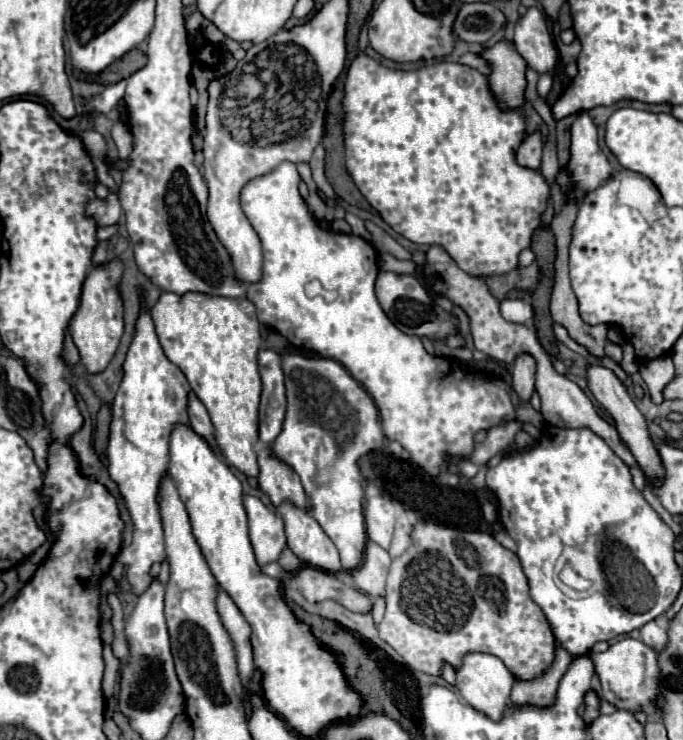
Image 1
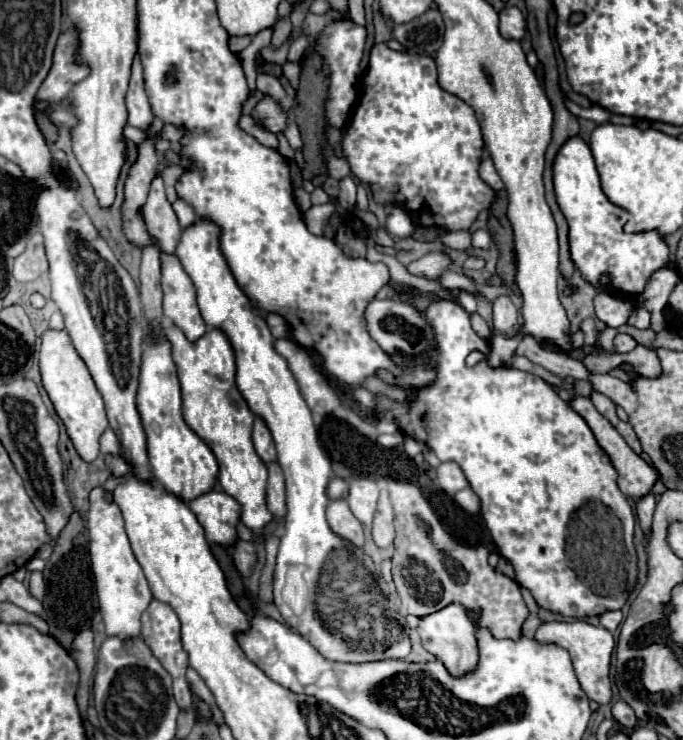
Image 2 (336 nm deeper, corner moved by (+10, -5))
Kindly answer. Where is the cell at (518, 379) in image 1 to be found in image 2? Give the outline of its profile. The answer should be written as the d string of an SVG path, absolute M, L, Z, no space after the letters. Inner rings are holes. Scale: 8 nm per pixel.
M501 294L493 302L493 330L505 332L505 334L517 334L517 308L513 306L511 298L507 294Z

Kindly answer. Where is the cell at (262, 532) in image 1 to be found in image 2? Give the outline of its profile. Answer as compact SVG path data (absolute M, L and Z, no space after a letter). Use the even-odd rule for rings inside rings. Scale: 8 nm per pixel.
M211 490L191 500L189 508L203 526L207 542L231 546L237 540L235 526L239 522L241 506L237 504L237 500L229 498L229 494Z

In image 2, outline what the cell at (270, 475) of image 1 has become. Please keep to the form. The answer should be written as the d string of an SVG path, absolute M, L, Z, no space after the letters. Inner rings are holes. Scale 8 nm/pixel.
M259 416L253 422L253 444L255 444L255 450L257 450L257 454L261 456L261 460L265 464L269 464L269 462L273 462L277 458L273 436L271 436L265 420L259 418Z

